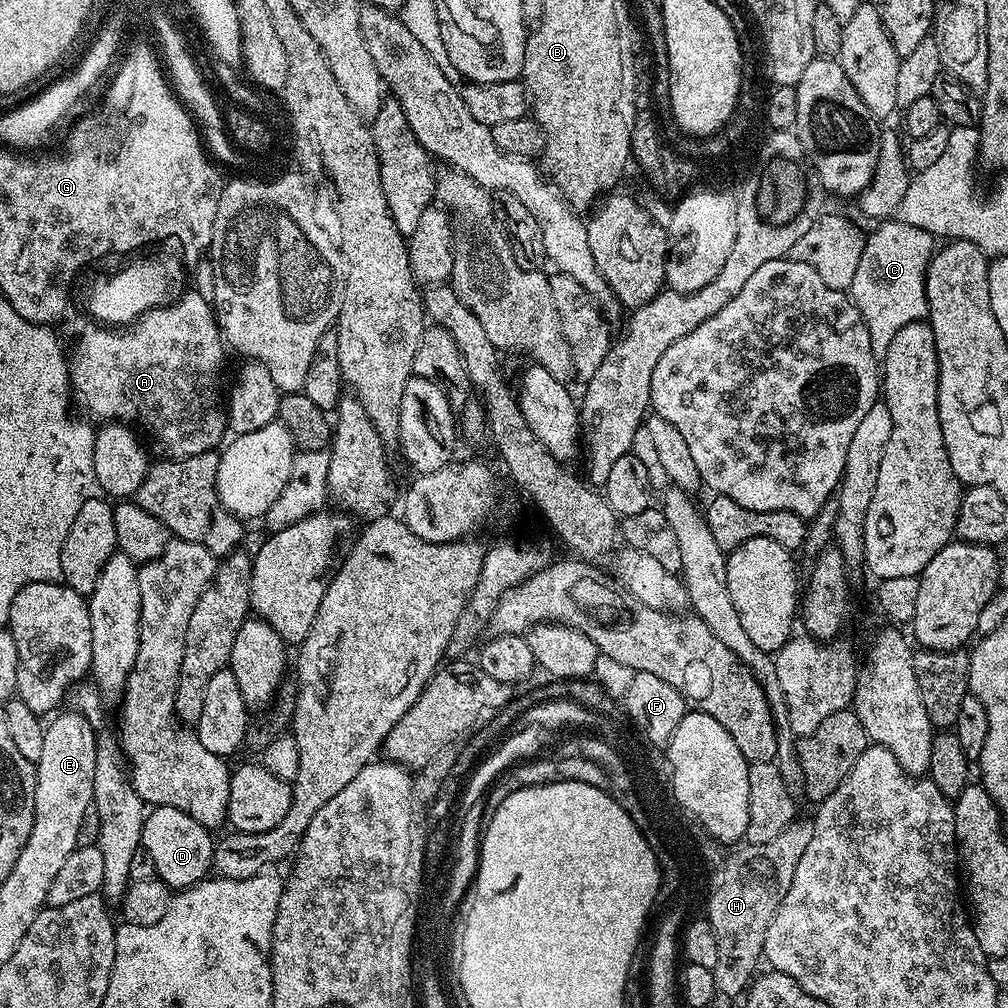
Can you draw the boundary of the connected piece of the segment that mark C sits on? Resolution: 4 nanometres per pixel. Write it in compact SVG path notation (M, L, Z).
M889 218L873 228L876 229L869 231L864 241L850 299L862 314L866 330L870 330L872 352L883 358L902 326L923 321L928 315L926 270L932 261L934 237L918 226L910 226L903 218Z

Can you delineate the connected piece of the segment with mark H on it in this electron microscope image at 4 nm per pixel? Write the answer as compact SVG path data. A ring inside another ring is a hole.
M793 819L786 830L782 830L778 838L770 838L770 842L737 847L737 852L720 868L720 877L708 896L706 918L718 942L718 958L711 970L721 997L739 997L761 967L766 930L770 930L770 922L774 922L774 914L778 914L778 906L782 906L782 898L786 898L786 890L790 890L790 882L794 882L798 858L802 858L806 846L810 846L812 820L800 819Z

